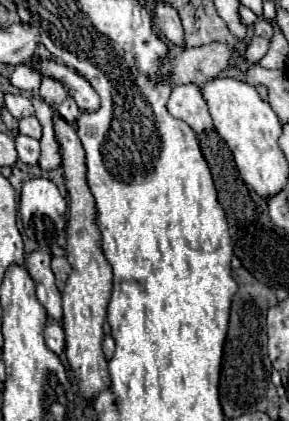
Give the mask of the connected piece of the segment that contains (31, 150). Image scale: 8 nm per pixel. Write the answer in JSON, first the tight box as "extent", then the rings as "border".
{"extent":[16,133,40,165],"border":[[[18,133],[16,135],[16,151],[18,151],[18,157],[22,163],[36,165],[38,157],[40,157],[40,143],[28,135]]]}

